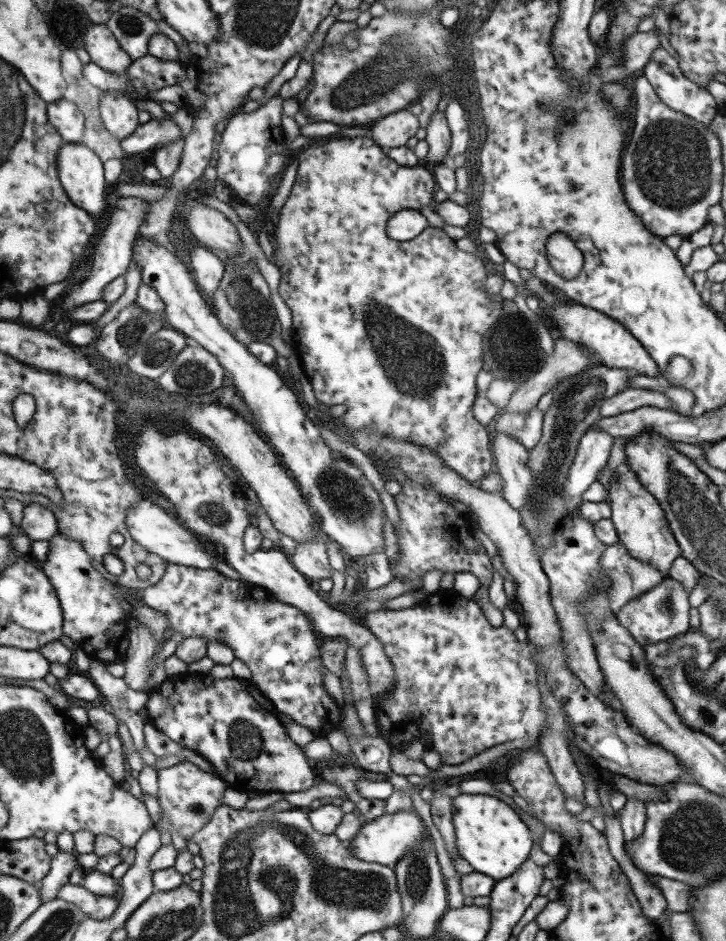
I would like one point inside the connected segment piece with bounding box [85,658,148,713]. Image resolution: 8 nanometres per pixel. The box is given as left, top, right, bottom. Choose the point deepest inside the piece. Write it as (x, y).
(120, 697)

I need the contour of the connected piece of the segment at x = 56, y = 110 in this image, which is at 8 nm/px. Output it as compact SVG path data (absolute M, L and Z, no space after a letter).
M59 98L46 104L48 122L59 133L62 143L81 143L83 141L84 115L73 102Z

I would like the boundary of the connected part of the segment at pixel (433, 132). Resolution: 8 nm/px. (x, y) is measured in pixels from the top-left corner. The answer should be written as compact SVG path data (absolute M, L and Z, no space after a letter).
M435 110L425 126L425 139L427 153L422 164L433 167L439 162L448 161L447 152L450 148L450 132L444 114Z

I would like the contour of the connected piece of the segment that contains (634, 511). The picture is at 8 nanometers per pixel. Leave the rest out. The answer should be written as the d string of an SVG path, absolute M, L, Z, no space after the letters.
M625 464L618 465L613 471L617 480L607 488L606 502L610 506L610 519L615 526L618 542L625 546L628 556L646 562L665 579L673 560L680 556L680 548L671 534L665 514L657 500L639 484L635 473Z

